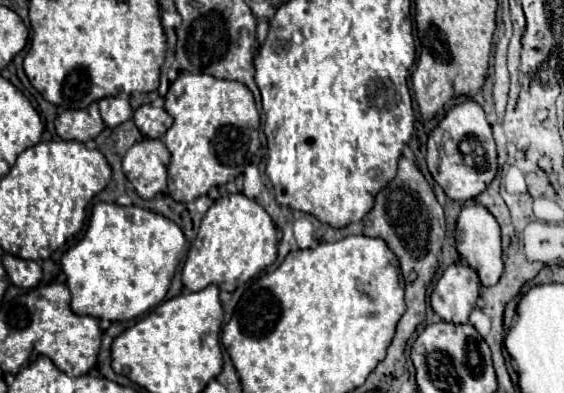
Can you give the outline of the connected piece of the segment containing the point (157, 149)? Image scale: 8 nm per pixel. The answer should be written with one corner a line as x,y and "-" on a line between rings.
143,138
123,156
123,172
141,198
153,198
167,188
169,150
161,140

